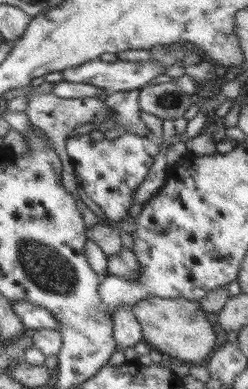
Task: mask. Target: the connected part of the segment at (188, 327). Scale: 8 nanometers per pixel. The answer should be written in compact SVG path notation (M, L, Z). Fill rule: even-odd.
M148 296L138 300L132 306L132 311L142 328L142 341L162 354L167 353L191 365L198 365L210 355L216 345L216 335L198 301L183 297L168 299Z

